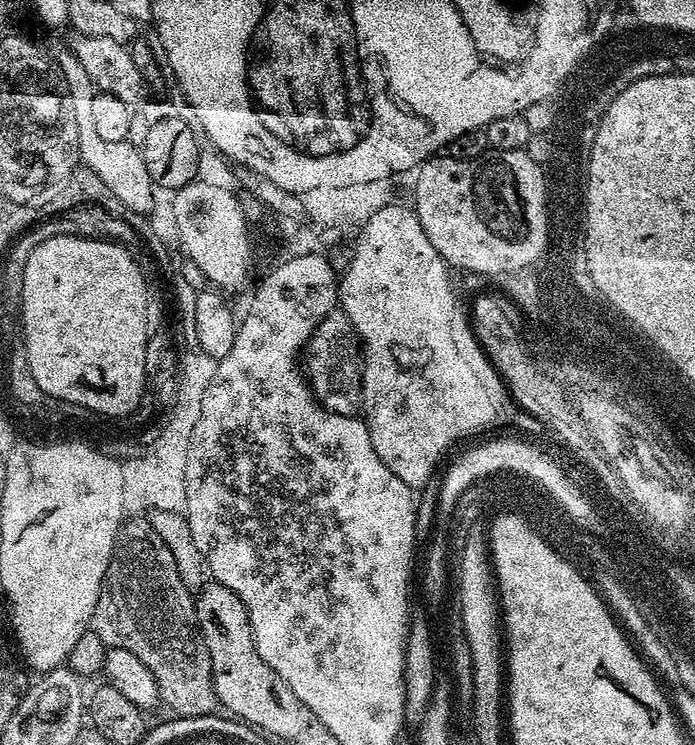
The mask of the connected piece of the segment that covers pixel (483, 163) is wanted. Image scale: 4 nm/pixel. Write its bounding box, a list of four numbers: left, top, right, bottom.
[414,150,544,272]

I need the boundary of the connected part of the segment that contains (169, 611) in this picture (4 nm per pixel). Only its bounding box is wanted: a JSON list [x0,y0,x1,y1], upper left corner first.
[90,525,217,718]

